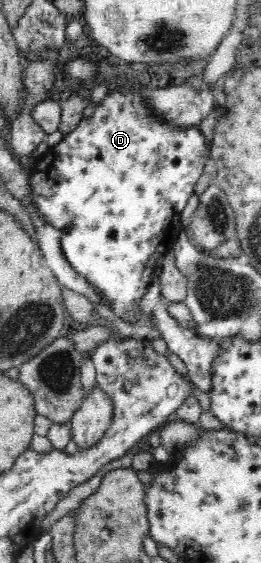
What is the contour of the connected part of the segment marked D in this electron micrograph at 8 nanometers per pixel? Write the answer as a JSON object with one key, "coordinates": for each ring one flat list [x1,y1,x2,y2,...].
{"coordinates":[[125,84,125,86,117,86,115,90,109,90,107,96,95,106,95,114,81,119,79,124,76,124,71,132,63,136,57,145,48,147,31,170,28,178,28,200,40,216,40,220,60,233,60,254,64,256,68,266,78,276,82,276,91,289,95,289,99,293,101,305,107,306,113,312,113,316,117,316,121,322,125,322,129,326,141,325,144,297,150,290,150,286,156,281,153,272,159,271,163,258,172,254,179,233,185,229,182,227,180,214,193,194,195,183,203,172,205,160,211,157,211,146,211,140,205,138,199,124,177,127,175,123,169,123,165,117,157,115,157,111,151,107,151,103,147,102,147,98,137,88]]}

